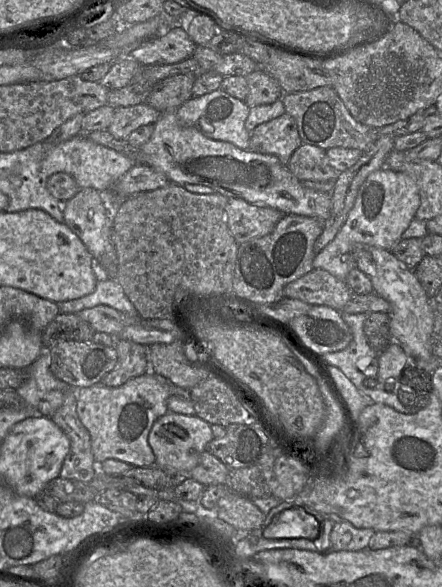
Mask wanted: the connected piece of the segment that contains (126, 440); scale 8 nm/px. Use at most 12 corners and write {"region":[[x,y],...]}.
{"region":[[147,372],[78,390],[94,460],[155,465],[148,444],[174,393]]}

